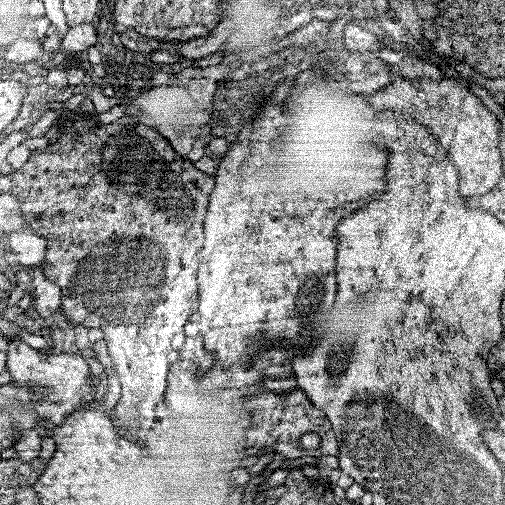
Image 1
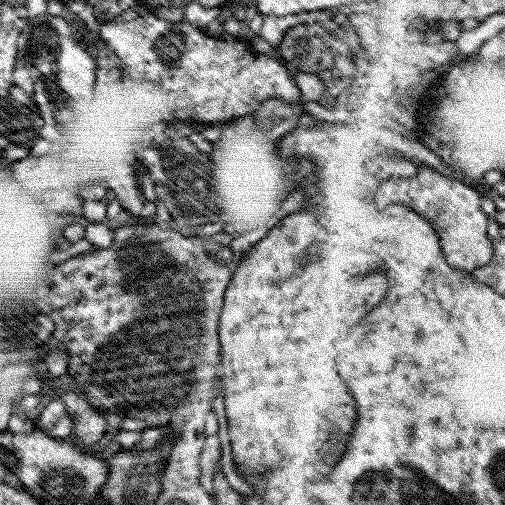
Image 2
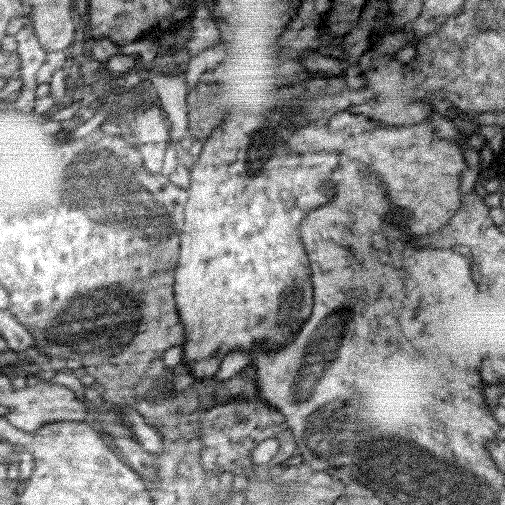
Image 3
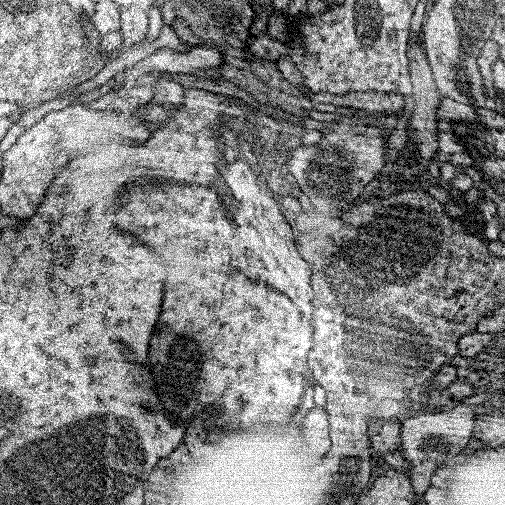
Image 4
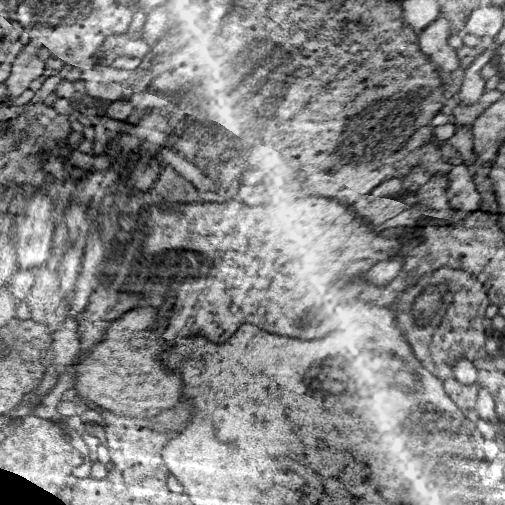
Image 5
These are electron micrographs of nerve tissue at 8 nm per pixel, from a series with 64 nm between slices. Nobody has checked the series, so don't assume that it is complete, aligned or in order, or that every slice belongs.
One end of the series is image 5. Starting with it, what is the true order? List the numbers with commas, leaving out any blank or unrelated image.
5, 3, 1, 4, 2

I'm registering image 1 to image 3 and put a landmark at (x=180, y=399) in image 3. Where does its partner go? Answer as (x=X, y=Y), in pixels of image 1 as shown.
(x=205, y=372)

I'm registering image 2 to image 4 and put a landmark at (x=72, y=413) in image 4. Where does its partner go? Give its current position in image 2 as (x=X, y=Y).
(x=439, y=479)

